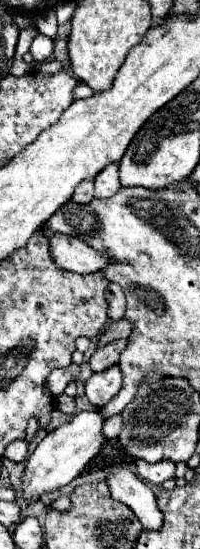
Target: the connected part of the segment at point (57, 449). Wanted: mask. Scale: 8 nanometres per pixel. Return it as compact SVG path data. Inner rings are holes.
M79 412L73 416L71 422L51 430L25 460L25 472L21 478L23 500L37 502L41 500L41 496L51 494L63 488L65 484L69 484L71 480L75 480L105 442L101 424L103 424L103 416L99 412Z

